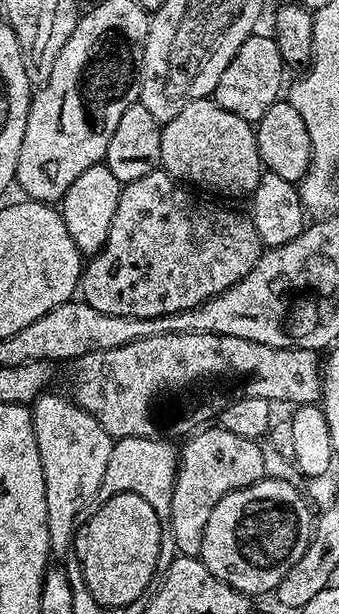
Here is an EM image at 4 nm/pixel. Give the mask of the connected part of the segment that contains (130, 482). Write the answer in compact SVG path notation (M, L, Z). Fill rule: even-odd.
M126 437L113 442L110 461L106 465L102 485L96 494L100 503L108 501L115 494L137 492L143 500L150 503L151 508L157 513L158 521L163 525L167 524L176 480L178 451L175 446L172 448L166 440L160 438Z

